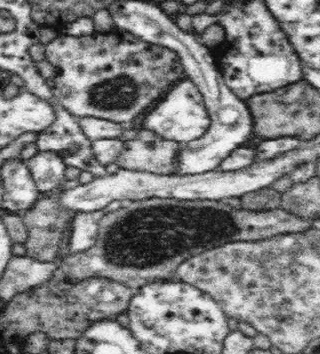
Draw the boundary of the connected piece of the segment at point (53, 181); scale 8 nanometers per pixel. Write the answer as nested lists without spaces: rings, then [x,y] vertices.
[[[39,150],[35,156],[25,161],[40,193],[57,189],[64,181],[67,164],[55,151]]]

